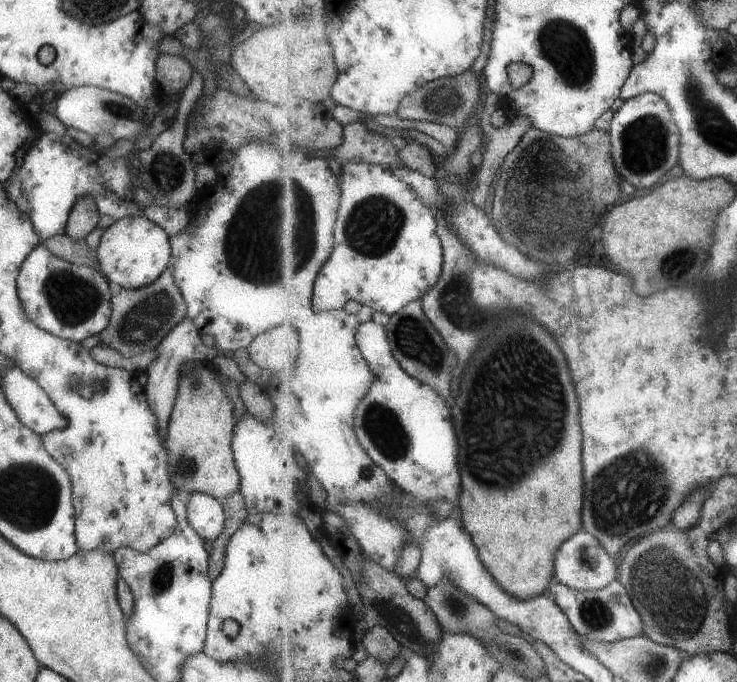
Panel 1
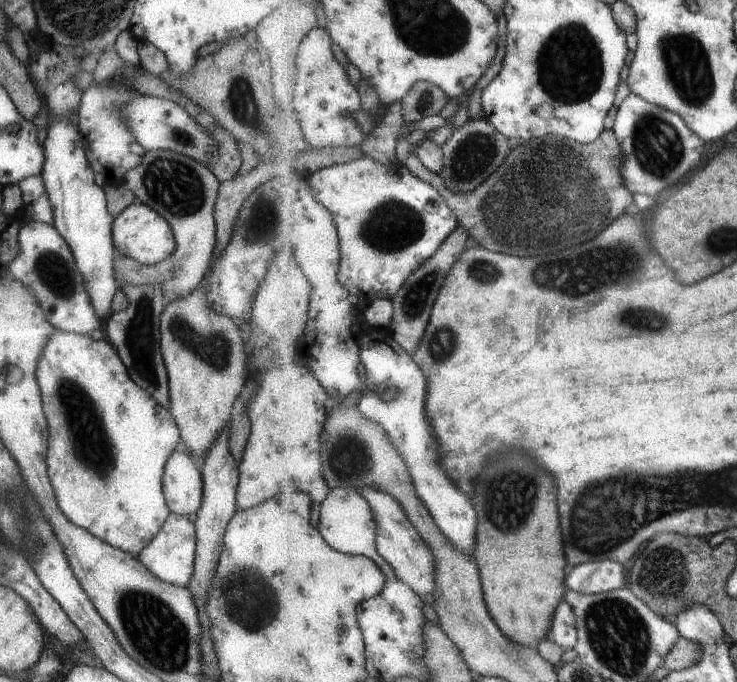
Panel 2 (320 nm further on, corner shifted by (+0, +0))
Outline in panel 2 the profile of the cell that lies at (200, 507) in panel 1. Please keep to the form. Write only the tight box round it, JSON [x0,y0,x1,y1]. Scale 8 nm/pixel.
[161,451,202,513]

